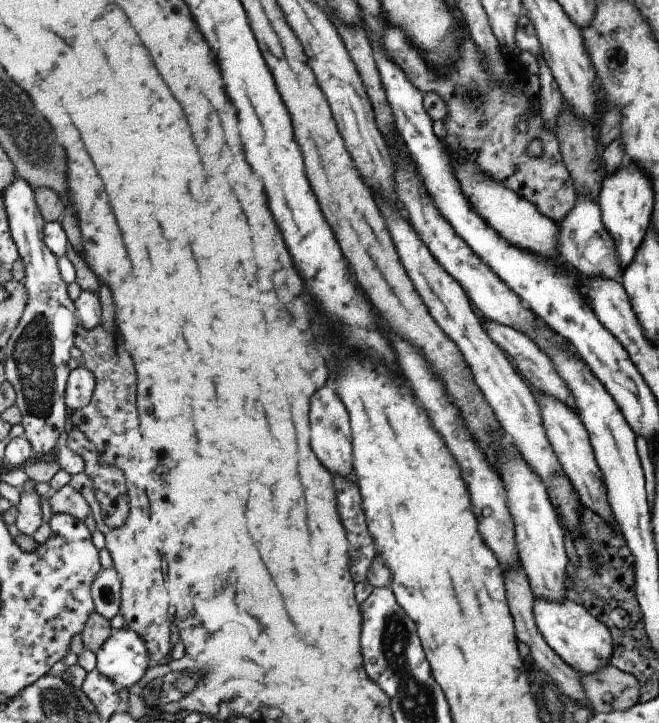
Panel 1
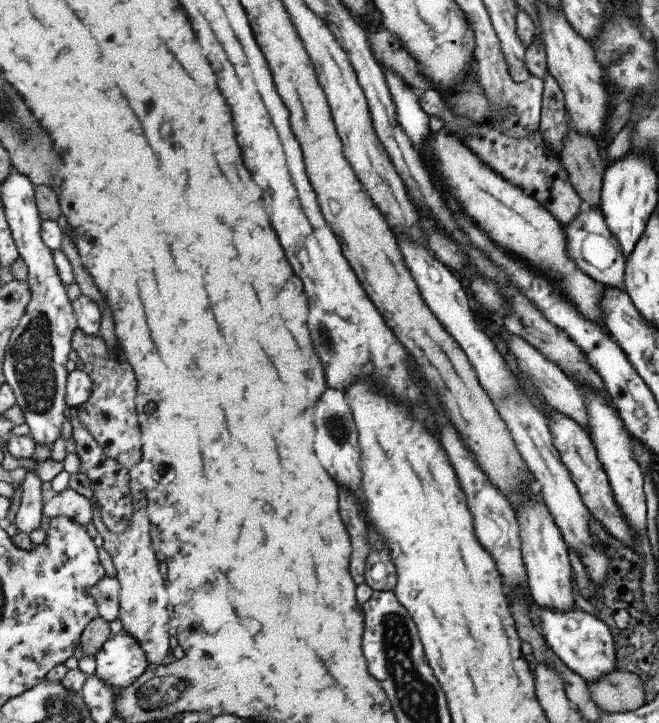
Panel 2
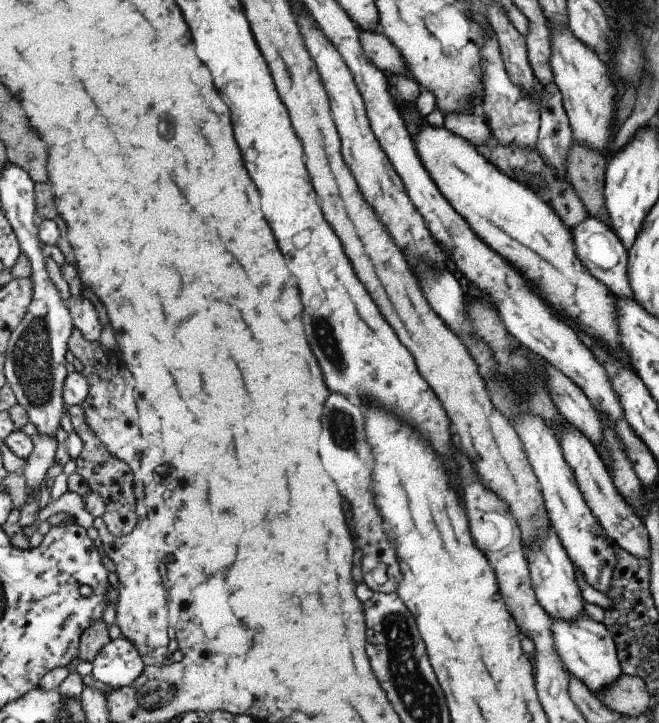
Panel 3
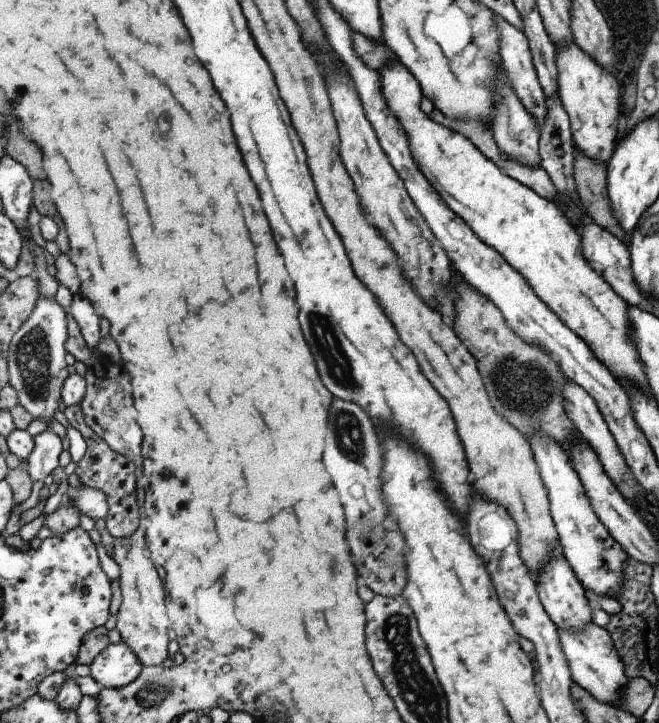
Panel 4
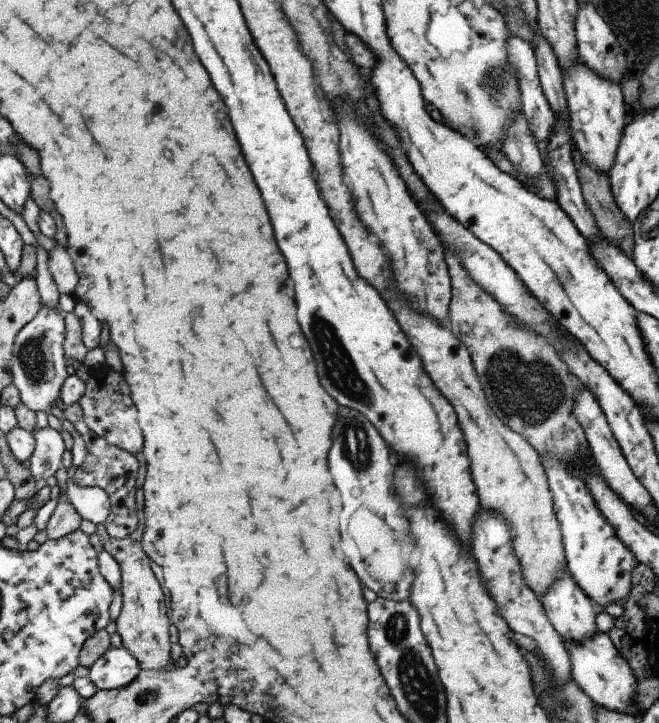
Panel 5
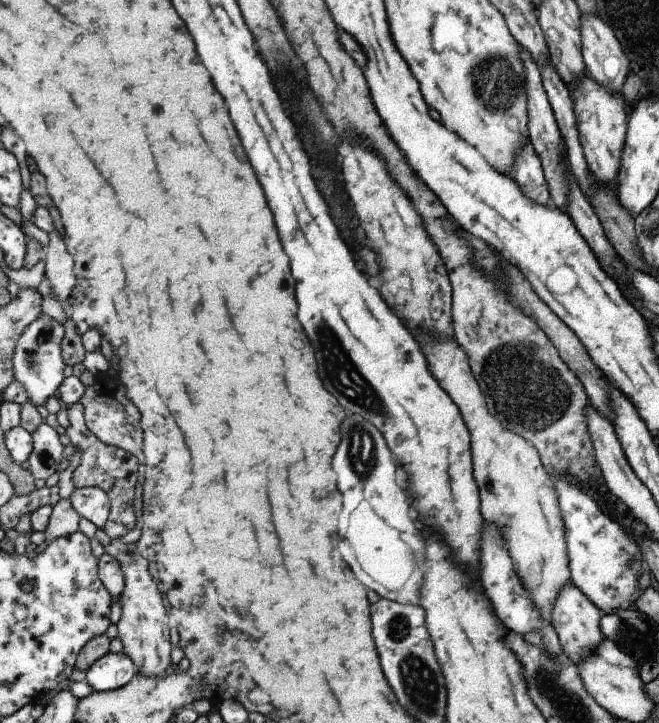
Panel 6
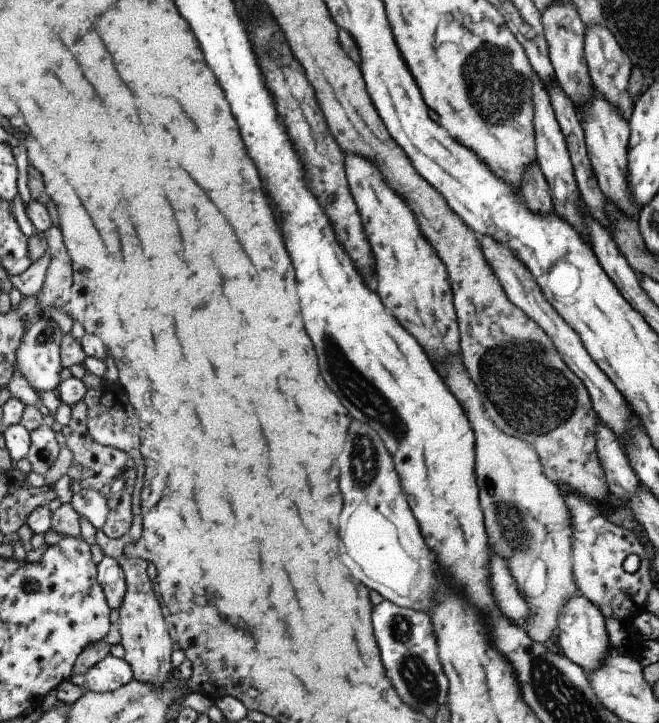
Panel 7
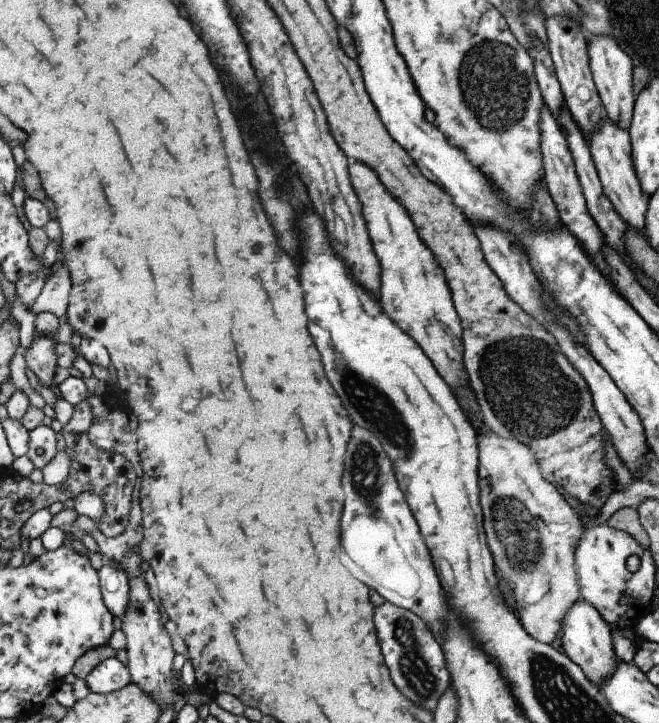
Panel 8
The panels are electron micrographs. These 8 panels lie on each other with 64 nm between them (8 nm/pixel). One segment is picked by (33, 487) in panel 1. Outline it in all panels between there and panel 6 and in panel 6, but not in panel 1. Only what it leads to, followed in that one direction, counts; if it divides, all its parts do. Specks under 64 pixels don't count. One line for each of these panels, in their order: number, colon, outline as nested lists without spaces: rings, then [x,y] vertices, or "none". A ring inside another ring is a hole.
2: [[[29,472],[25,482],[21,484],[23,488],[23,498],[21,498],[21,510],[17,514],[17,528],[25,534],[31,534],[33,530],[41,528],[43,522],[43,494],[41,494],[41,478],[35,472]]]
3: [[[45,434],[33,436],[33,442],[35,442],[35,452],[29,456],[27,466],[23,468],[27,488],[29,488],[29,498],[27,498],[25,506],[21,508],[21,516],[19,516],[19,524],[23,530],[39,524],[39,520],[37,520],[37,516],[41,512],[41,508],[39,508],[39,488],[41,486],[39,484],[45,482],[45,474],[57,464],[57,448],[59,448],[57,438],[45,436]],[[35,492],[37,492],[37,498],[31,496]]]
4: [[[45,430],[43,434],[35,436],[35,450],[31,454],[29,462],[29,472],[33,480],[41,480],[55,472],[59,464],[59,456],[63,452],[63,438],[59,438],[53,430]]]
5: [[[51,426],[41,428],[33,434],[37,438],[37,448],[35,448],[35,454],[29,460],[31,462],[31,472],[35,474],[37,480],[43,478],[43,480],[51,482],[51,476],[55,476],[59,472],[59,468],[63,468],[61,458],[63,458],[63,452],[67,452],[65,440]]]
6: [[[41,424],[39,430],[33,434],[35,438],[35,450],[29,458],[31,464],[31,472],[35,474],[35,478],[43,478],[47,482],[53,482],[55,476],[59,474],[59,466],[61,466],[61,458],[63,458],[63,444],[61,444],[61,436],[59,432],[49,426],[49,424]]]

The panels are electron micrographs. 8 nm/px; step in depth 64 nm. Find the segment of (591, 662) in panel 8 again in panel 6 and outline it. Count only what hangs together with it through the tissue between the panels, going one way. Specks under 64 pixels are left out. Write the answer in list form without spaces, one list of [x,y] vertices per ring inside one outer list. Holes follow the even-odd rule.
[[[567,586],[561,590],[559,598],[555,600],[555,608],[551,612],[551,626],[553,626],[553,632],[557,632],[559,636],[559,644],[561,644],[561,650],[565,652],[565,656],[573,662],[573,664],[581,664],[585,662],[593,652],[595,648],[605,640],[605,636],[601,634],[599,630],[599,620],[603,618],[601,610],[575,586]]]

